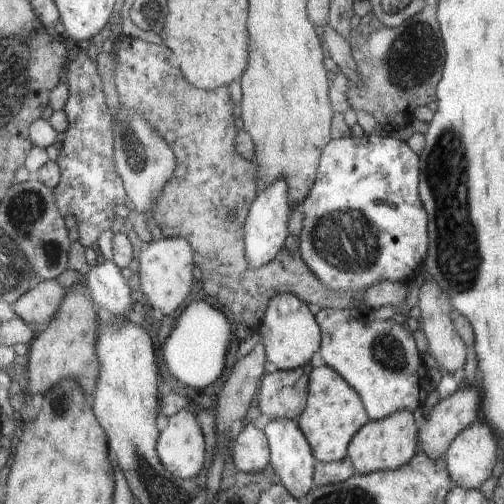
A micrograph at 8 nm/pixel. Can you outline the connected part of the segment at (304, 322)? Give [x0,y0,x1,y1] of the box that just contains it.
[258,292,322,370]

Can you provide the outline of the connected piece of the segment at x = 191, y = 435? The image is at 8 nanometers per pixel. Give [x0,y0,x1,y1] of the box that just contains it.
[156,410,205,478]

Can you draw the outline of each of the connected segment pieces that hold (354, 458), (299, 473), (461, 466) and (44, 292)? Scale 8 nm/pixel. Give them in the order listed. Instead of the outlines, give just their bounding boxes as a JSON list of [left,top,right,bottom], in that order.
[[347,410,418,474],[264,418,315,499],[444,420,497,490],[12,279,66,325]]

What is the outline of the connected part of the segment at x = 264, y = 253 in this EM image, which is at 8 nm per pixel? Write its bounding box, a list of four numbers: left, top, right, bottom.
[244,178,292,268]

